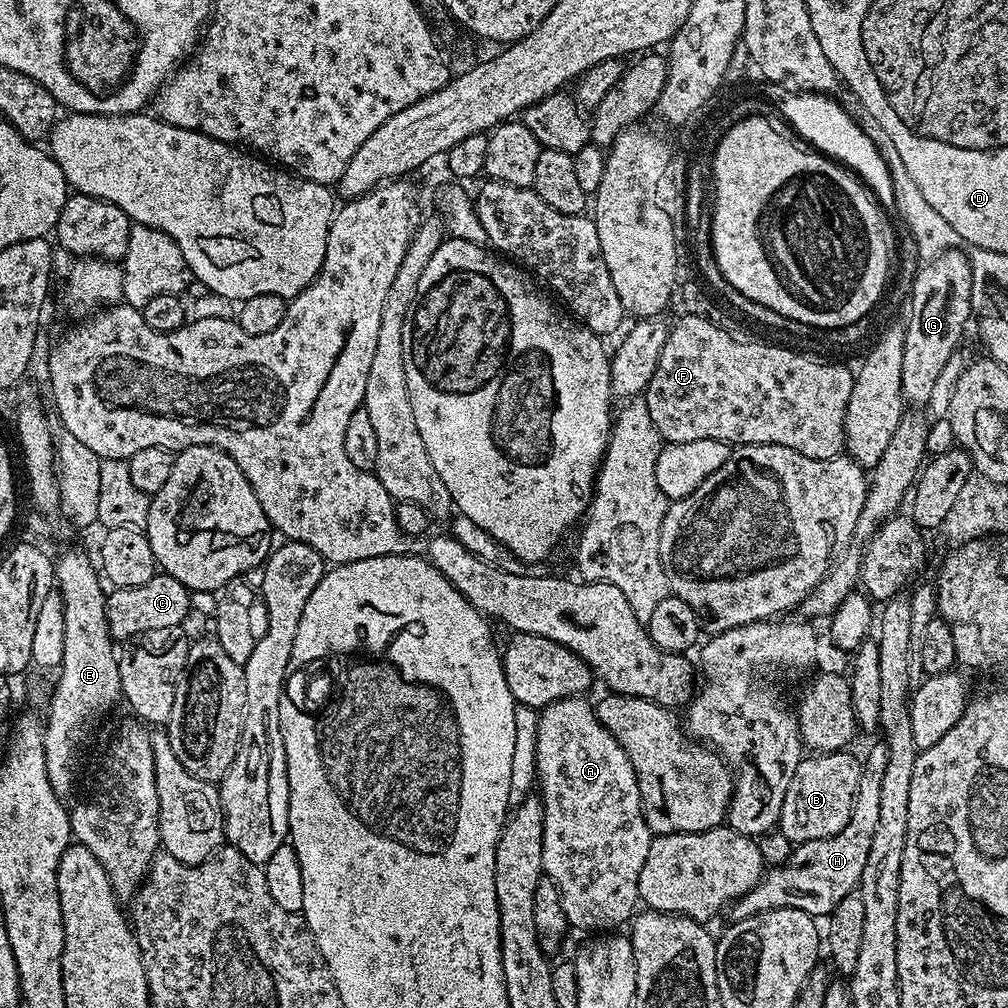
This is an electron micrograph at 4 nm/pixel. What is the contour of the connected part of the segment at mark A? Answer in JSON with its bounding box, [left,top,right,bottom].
[536,696,654,934]

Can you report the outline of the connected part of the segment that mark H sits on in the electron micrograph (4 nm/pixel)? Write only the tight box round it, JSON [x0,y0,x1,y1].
[731,742,888,921]

